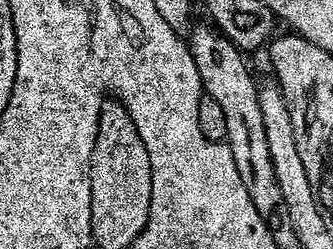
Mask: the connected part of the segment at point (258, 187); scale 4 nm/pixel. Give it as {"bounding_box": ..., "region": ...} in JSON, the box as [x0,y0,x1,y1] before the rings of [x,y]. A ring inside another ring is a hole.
{"bounding_box":[192,25,282,215],"region":[[[205,25],[198,26],[192,33],[192,58],[196,61],[200,77],[204,81],[204,92],[214,95],[218,102],[226,143],[232,149],[234,159],[238,163],[238,171],[246,183],[249,198],[259,213],[271,215],[276,208],[281,208],[282,202],[272,156],[266,143],[258,87],[252,83],[252,73],[244,62],[245,54],[215,28]]]}

